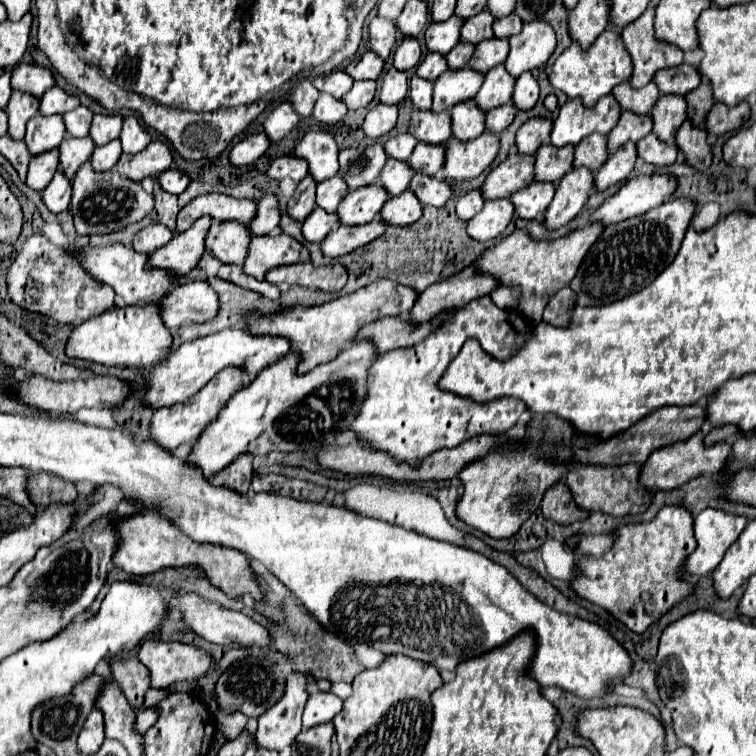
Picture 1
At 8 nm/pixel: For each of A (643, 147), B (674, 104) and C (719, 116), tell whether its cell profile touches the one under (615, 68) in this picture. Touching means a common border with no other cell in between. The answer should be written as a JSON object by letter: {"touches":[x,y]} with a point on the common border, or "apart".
{"A":"apart","B":"apart","C":"apart"}

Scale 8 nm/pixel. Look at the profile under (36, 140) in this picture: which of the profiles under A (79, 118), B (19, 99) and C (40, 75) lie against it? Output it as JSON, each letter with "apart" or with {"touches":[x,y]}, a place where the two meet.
{"A":{"touches":[64,124]},"B":{"touches":[27,124]},"C":"apart"}

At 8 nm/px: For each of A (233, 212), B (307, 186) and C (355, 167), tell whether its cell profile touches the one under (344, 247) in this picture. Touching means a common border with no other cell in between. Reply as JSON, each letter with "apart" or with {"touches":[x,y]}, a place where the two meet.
{"A":"apart","B":"apart","C":"apart"}

